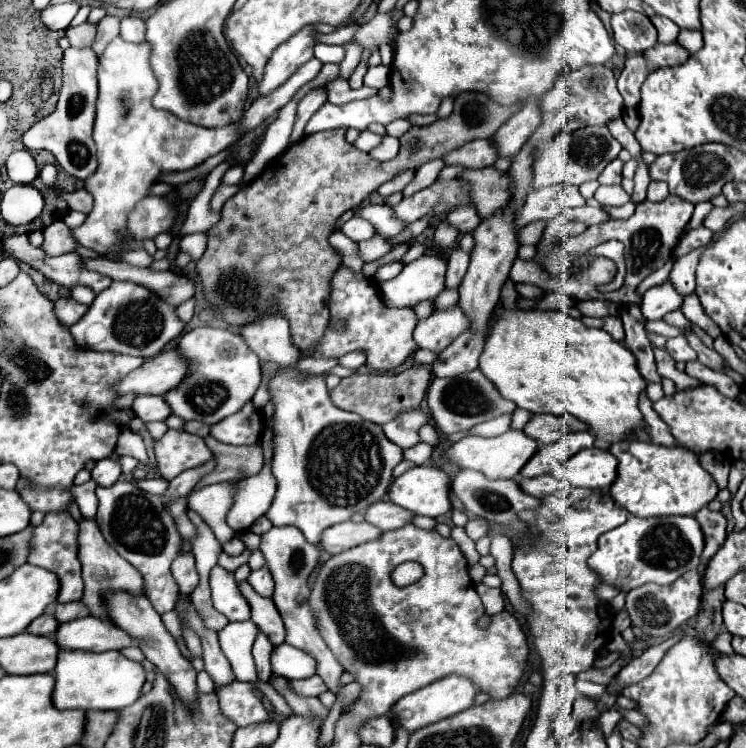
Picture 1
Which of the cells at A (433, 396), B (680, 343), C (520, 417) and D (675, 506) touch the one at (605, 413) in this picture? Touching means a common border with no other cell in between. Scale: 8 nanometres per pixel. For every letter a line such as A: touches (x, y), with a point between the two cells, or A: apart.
A: touches (496, 388)
B: apart
C: touches (526, 409)
D: touches (622, 439)

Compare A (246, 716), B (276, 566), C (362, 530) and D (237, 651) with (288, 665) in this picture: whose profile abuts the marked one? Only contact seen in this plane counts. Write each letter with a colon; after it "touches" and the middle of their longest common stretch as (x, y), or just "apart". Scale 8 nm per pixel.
A: apart
B: touches (304, 651)
C: apart
D: apart

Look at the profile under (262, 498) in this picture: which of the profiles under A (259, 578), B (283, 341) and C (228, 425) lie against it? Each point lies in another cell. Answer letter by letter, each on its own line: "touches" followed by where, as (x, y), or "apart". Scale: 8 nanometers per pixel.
A: apart
B: touches (271, 466)
C: touches (262, 432)

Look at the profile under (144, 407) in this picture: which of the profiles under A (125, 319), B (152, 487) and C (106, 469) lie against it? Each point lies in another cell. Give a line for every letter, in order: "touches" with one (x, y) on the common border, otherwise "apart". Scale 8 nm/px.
A: apart
B: apart
C: apart

